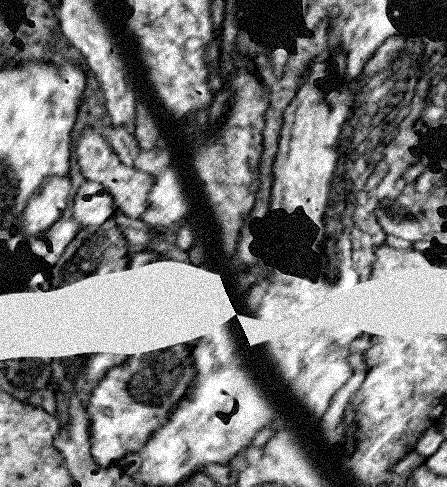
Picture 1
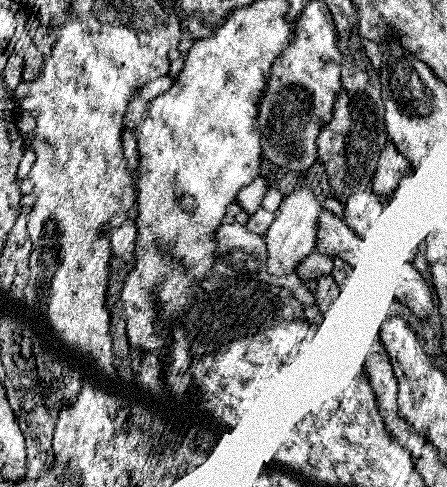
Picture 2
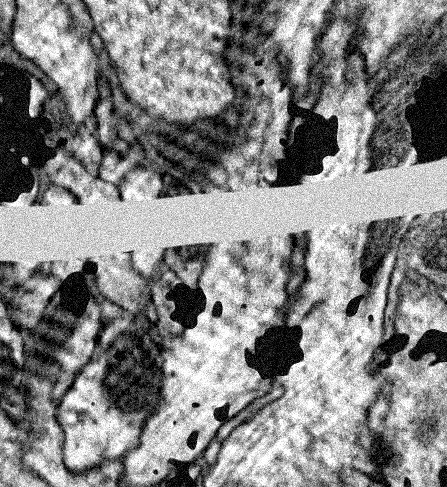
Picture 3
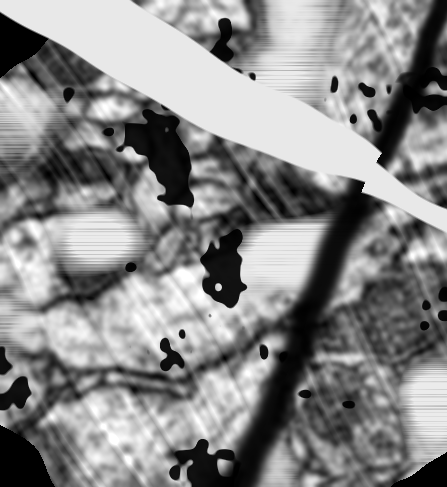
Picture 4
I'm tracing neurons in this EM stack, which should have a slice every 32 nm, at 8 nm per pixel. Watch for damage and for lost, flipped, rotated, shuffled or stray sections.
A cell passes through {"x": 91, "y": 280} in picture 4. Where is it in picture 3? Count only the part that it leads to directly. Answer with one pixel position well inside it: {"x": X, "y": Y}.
{"x": 100, "y": 416}

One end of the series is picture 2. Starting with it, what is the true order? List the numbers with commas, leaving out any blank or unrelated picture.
2, 1, 3, 4

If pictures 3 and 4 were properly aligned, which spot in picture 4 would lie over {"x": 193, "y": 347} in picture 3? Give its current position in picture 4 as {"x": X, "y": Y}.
{"x": 159, "y": 287}

